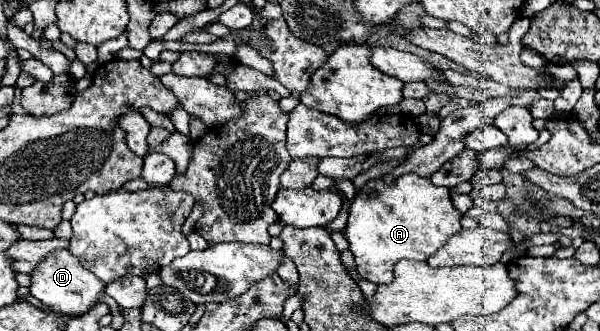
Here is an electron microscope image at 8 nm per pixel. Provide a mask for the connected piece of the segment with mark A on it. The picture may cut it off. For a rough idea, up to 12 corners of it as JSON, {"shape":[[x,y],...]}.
{"shape":[[405,173],[367,181],[343,235],[359,275],[393,281],[463,215],[447,187]]}

